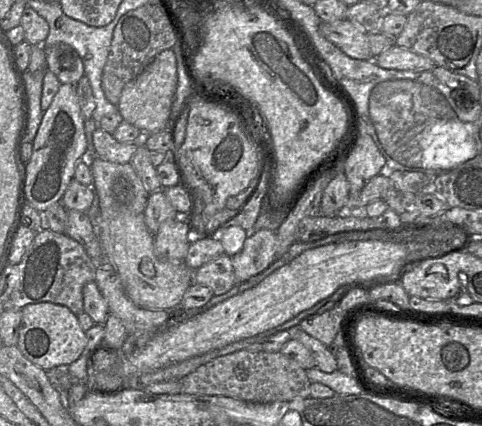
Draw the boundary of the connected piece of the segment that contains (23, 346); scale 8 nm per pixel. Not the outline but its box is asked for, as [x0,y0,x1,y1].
[17,302,87,371]

